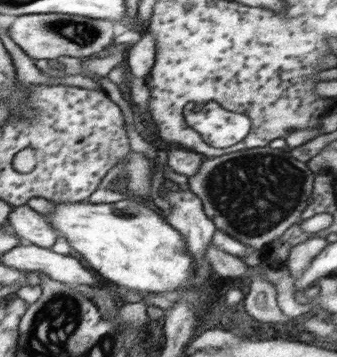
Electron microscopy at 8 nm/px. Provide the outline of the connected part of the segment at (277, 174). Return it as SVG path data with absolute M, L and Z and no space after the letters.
M266 146L229 151L220 157L204 157L198 173L194 178L184 179L183 185L200 197L205 213L209 219L212 219L216 229L222 229L246 247L265 250L270 243L278 241L284 231L302 222L301 216L308 207L308 199L313 198L314 179L314 172L308 164L295 159L290 154L289 148L273 149Z

